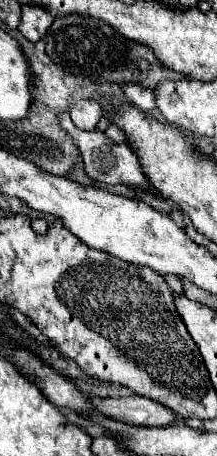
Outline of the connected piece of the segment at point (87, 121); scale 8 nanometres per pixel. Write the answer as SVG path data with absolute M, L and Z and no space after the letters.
M87 99L87 101L81 101L79 105L71 107L71 119L83 131L93 131L97 127L101 115L103 115L101 103L97 103L95 99Z

